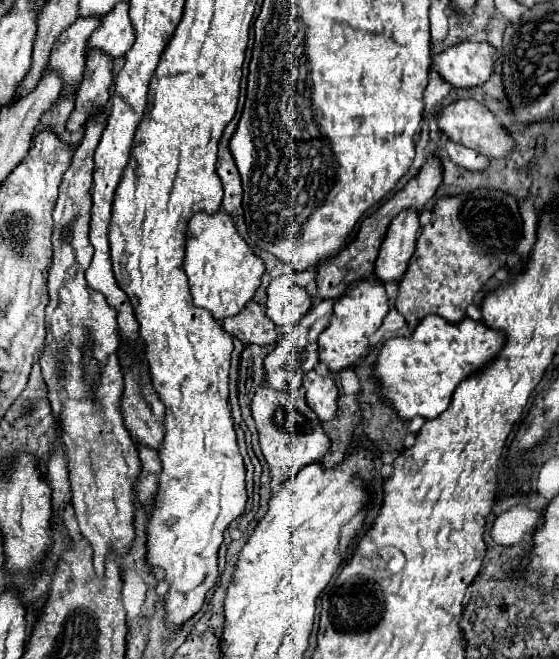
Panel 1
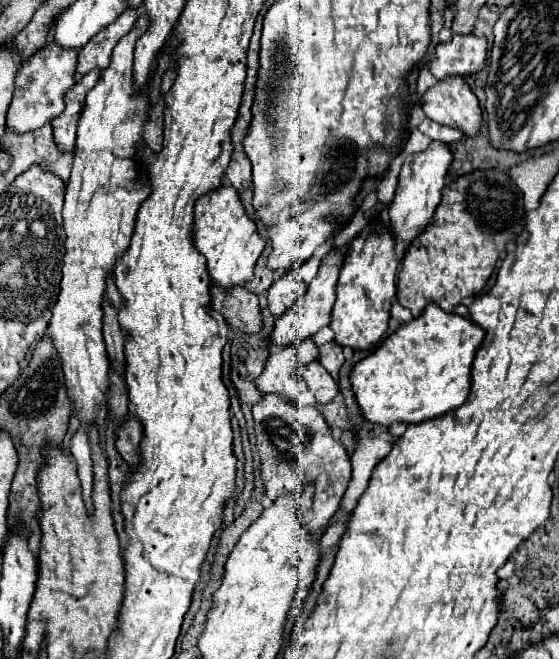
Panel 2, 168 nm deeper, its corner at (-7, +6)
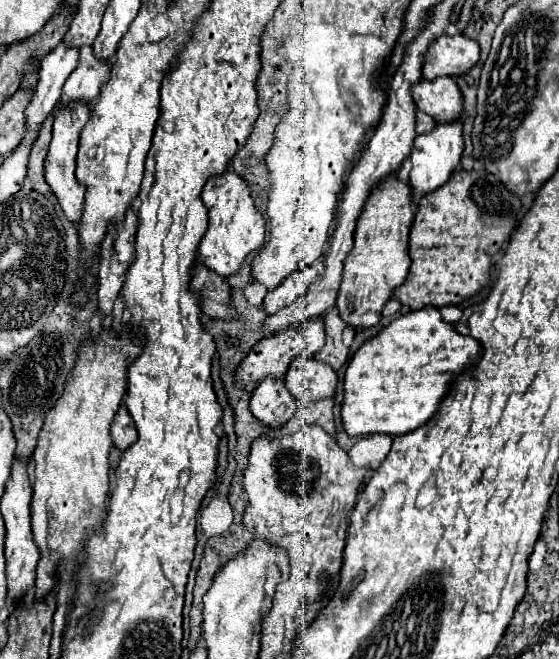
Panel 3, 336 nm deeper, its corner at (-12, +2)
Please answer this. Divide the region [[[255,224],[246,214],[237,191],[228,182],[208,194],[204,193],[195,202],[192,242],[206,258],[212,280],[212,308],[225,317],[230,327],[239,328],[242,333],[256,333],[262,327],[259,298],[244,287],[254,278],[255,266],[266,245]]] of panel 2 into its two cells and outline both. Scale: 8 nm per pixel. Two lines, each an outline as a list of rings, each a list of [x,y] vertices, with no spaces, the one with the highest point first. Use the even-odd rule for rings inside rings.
[[[228,182],[197,199],[191,230],[192,242],[206,258],[212,285],[229,292],[236,287],[244,287],[254,278],[255,266],[266,245],[255,224],[246,214],[237,191]]]
[[[211,286],[212,308],[225,317],[230,327],[239,328],[242,333],[256,333],[262,327],[262,307],[257,297],[245,287],[227,292]]]

